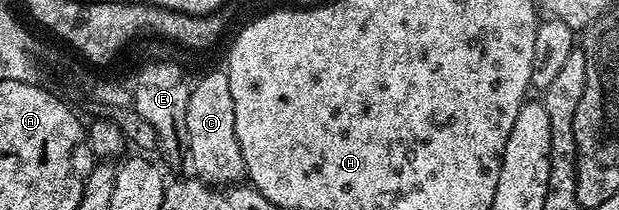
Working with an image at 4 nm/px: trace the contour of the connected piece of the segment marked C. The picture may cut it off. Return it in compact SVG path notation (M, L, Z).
M224 70L209 71L198 83L192 84L187 101L187 155L193 158L196 178L210 185L237 185L242 182L245 162L235 137L235 101L231 101L231 85Z

